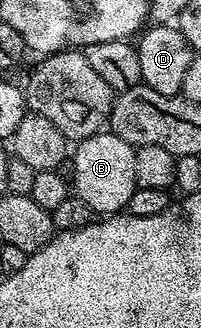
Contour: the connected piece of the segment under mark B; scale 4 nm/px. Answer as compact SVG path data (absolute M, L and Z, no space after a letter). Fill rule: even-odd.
M100 132L88 138L78 139L69 158L69 182L73 194L88 205L95 216L114 216L126 211L129 196L133 196L135 185L136 147L125 144L115 134Z

